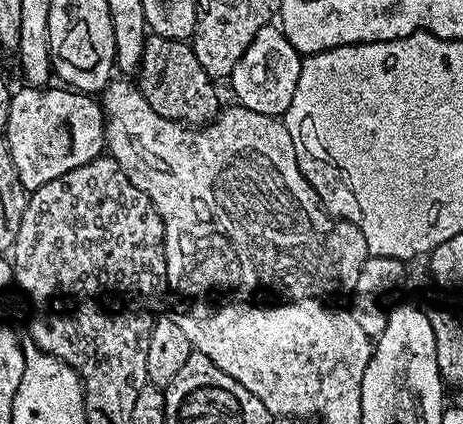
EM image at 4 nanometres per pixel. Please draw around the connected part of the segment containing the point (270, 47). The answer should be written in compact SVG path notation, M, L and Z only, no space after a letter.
M270 27L259 35L259 41L236 75L233 76L231 88L236 104L247 107L247 111L255 111L260 117L288 118L289 112L295 107L295 99L299 97L307 65L301 58L287 47L287 39L282 35L280 28Z

